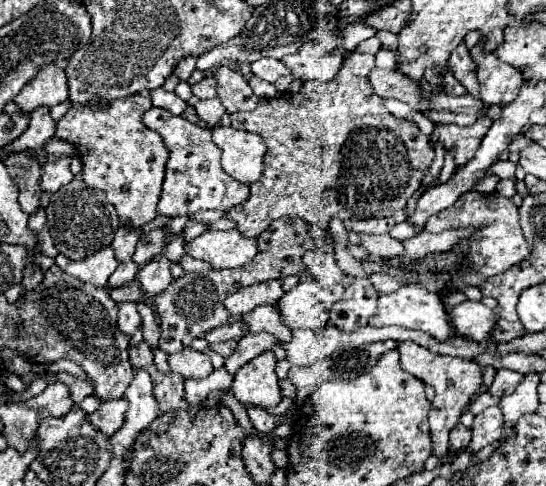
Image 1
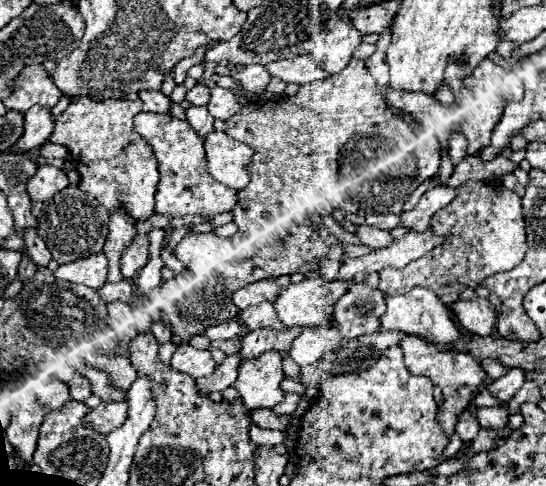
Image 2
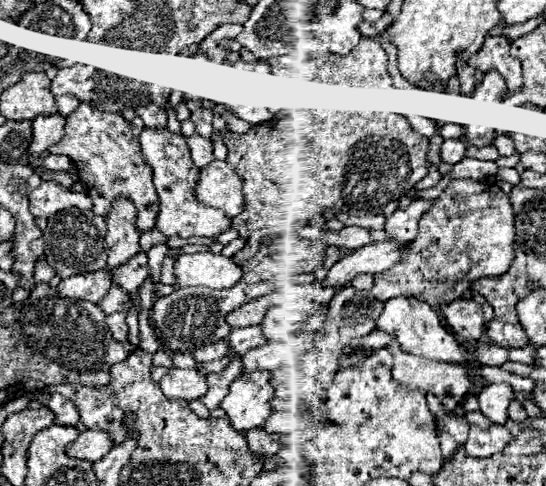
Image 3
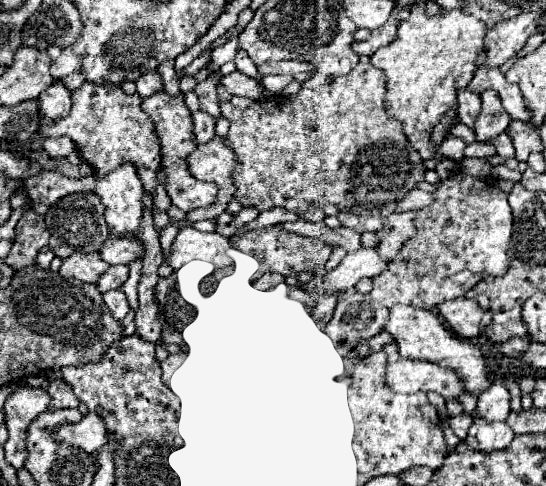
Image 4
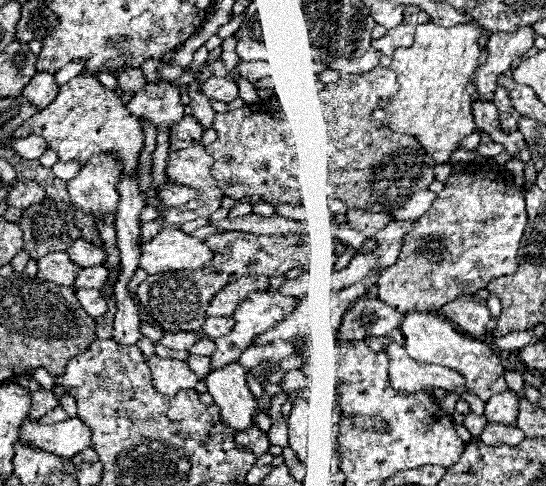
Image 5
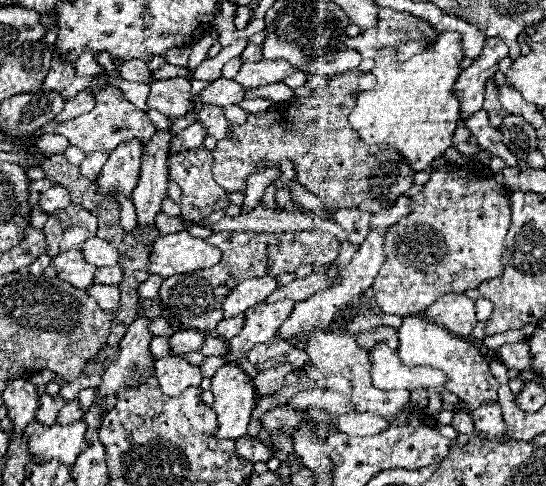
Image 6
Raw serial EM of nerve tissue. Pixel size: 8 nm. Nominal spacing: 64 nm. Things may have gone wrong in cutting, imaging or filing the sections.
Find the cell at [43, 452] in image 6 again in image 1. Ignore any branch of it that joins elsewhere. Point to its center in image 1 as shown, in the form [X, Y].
[111, 417]

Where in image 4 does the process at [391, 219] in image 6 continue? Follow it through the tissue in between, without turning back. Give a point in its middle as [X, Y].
[416, 200]

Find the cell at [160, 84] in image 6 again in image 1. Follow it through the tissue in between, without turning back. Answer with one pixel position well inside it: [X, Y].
[194, 181]

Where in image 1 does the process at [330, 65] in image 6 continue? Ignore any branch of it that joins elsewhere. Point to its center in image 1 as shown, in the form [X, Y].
[279, 28]

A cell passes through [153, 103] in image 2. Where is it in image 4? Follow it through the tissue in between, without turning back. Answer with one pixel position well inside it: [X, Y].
[149, 86]

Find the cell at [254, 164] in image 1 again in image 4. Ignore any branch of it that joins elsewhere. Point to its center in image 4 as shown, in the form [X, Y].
[216, 162]

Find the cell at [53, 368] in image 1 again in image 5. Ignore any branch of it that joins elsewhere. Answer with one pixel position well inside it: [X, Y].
[156, 446]

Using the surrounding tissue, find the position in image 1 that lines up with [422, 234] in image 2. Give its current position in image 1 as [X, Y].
[416, 238]

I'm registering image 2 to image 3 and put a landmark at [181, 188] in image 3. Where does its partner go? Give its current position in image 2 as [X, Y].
[179, 162]

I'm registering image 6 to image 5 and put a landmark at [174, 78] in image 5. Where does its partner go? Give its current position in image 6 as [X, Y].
[184, 77]

